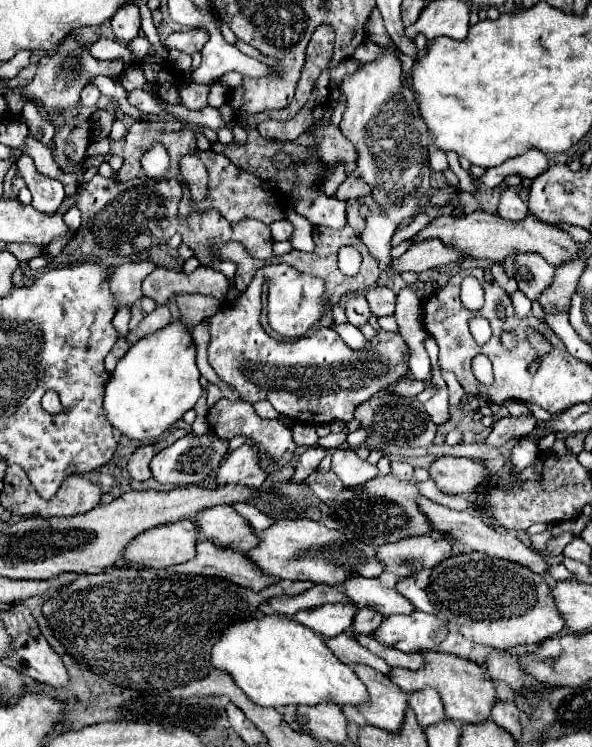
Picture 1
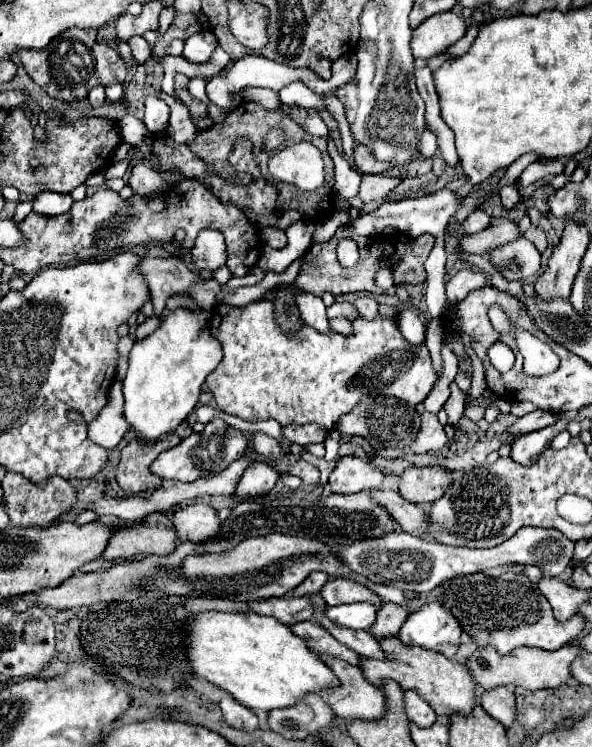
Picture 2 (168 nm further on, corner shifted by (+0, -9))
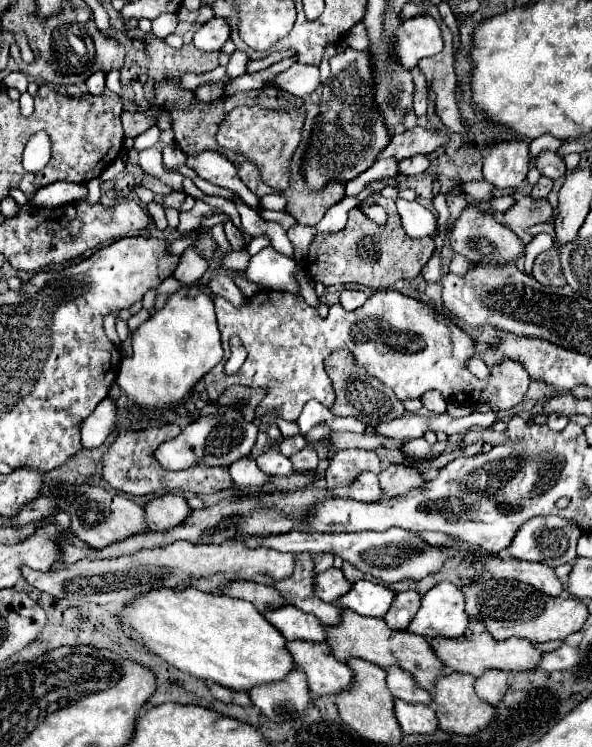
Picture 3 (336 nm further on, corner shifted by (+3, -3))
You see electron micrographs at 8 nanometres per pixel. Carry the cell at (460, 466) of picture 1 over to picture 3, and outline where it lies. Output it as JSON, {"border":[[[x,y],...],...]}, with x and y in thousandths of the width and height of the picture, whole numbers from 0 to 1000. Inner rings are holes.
{"border":[[[660,620],[654,628],[640,633],[640,641],[644,641],[644,655],[650,657],[654,665],[684,663],[694,655],[718,649],[715,633],[704,625],[684,620]]]}

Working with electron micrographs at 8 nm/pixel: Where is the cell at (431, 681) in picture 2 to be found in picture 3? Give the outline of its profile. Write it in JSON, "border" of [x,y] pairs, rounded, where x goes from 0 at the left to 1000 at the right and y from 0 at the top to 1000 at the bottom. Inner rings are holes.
{"border":[[[576,818],[576,823],[579,823],[576,839],[549,839],[556,845],[552,861],[563,871],[563,877],[576,888],[586,888],[596,880],[606,880],[606,882],[640,890],[650,898],[657,893],[671,890],[671,893],[691,898],[698,904],[698,909],[704,912],[704,917],[725,928],[731,925],[738,909],[752,904],[752,890],[745,890],[745,882],[738,882],[731,866],[725,863],[725,858],[718,853],[698,850],[691,845],[664,845],[654,839],[654,834],[647,829],[613,826],[596,818]]]}

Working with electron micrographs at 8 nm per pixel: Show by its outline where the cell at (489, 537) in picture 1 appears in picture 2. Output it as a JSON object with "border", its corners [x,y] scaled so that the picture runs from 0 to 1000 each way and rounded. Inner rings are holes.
{"border":[[[625,657],[625,665],[655,681],[655,689],[679,705],[679,711],[696,714],[703,719],[716,719],[716,711],[723,705],[723,689],[720,681],[709,676],[699,676],[676,665],[672,657]]]}

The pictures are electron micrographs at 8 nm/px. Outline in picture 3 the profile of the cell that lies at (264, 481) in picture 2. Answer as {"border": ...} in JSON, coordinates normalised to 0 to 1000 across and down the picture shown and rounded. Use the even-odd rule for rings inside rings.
{"border":[[[465,601],[438,609],[434,622],[448,636],[492,636],[495,633],[495,622],[492,622],[488,612],[475,609]]]}

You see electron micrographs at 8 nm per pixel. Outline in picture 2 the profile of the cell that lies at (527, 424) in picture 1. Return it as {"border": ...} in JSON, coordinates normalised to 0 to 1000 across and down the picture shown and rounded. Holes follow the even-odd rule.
{"border":[[[905,548],[885,558],[878,558],[865,572],[861,572],[861,580],[868,582],[878,582],[878,580],[899,580],[899,577],[909,577],[909,574],[919,574],[932,566],[939,566],[946,558],[939,558],[939,553],[919,553],[916,548]]]}

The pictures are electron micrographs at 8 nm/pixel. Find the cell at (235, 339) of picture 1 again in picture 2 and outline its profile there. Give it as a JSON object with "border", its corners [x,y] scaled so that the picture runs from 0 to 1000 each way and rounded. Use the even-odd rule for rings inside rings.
{"border":[[[449,400],[429,403],[416,411],[378,408],[378,414],[389,414],[389,419],[375,422],[375,416],[365,416],[358,422],[358,448],[375,459],[378,481],[365,497],[351,502],[348,515],[361,526],[365,542],[378,553],[409,558],[412,564],[466,561],[473,569],[537,566],[551,574],[561,574],[581,553],[591,553],[591,548],[601,545],[615,526],[645,526],[706,542],[723,531],[726,521],[743,505],[743,499],[730,491],[723,465],[693,462],[679,451],[669,430],[676,414],[659,427],[642,422],[628,430],[615,424],[601,427],[588,451],[564,443],[561,448],[547,448],[520,435],[510,435],[500,446],[483,446],[463,427],[463,406]]]}

